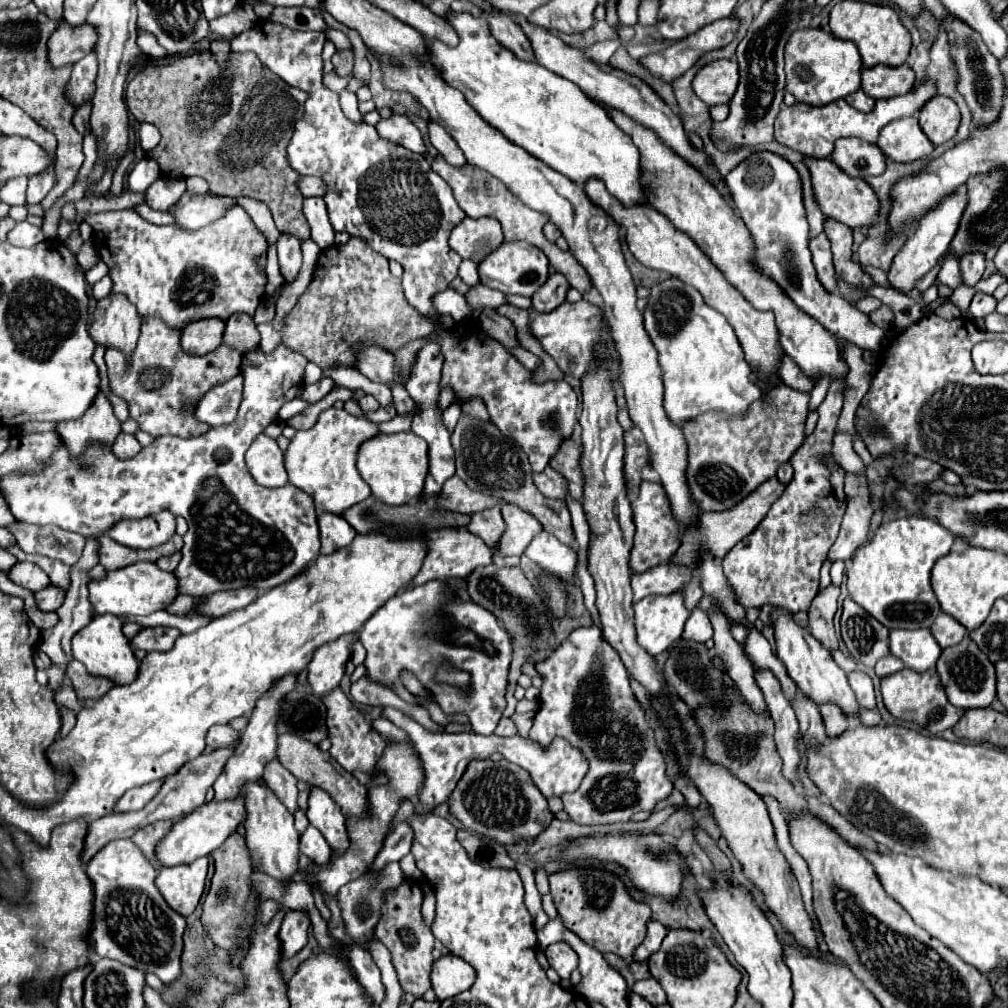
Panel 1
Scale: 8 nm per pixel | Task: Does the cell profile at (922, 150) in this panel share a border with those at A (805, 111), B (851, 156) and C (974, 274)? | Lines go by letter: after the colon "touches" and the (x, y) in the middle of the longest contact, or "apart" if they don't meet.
A: touches (892, 121)
B: touches (882, 152)
C: apart

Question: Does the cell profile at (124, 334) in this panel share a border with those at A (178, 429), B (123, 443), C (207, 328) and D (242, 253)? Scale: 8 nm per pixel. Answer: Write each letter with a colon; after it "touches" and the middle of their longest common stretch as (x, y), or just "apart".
A: touches (137, 340)
B: apart
C: apart
D: touches (128, 302)

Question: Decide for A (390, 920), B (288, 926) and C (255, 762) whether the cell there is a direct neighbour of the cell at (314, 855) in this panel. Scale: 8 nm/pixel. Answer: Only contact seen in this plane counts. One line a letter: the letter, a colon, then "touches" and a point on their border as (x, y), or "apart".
A: apart
B: apart
C: apart

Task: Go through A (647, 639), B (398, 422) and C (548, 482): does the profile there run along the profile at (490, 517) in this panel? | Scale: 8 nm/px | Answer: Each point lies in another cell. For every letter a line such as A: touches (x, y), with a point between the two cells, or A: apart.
A: apart
B: apart
C: apart

